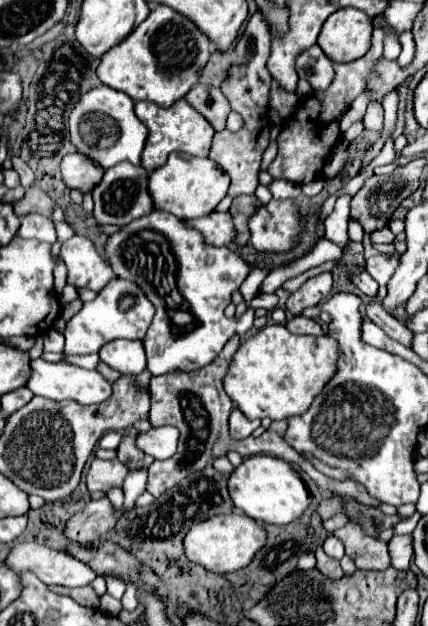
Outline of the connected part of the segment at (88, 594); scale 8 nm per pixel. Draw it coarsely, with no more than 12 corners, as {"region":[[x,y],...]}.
{"region":[[89,585],[51,591],[75,599],[79,605],[99,607],[99,595]]}

